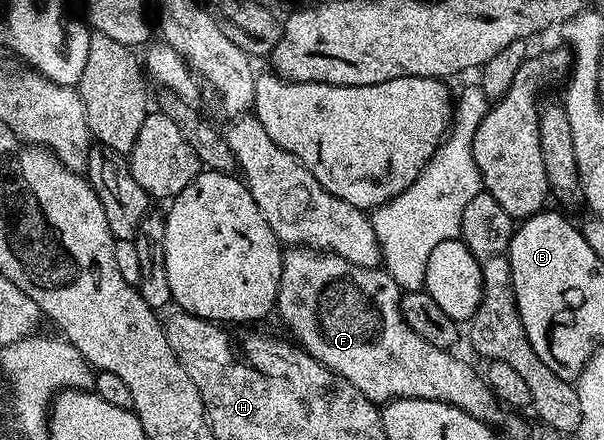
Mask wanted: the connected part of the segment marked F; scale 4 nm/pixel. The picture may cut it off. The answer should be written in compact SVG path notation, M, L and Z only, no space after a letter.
M290 247L283 252L282 270L280 271L280 291L278 292L278 303L276 306L277 316L282 316L284 324L290 328L291 333L297 338L297 344L305 349L311 357L314 357L322 365L327 365L333 373L348 379L348 383L352 383L352 387L356 387L356 391L360 391L360 395L364 395L368 400L375 403L385 403L388 401L398 401L399 399L424 399L425 401L443 401L449 405L455 405L457 409L464 410L468 415L472 415L478 421L489 422L490 416L500 408L499 402L496 400L493 389L484 380L483 374L477 373L470 365L465 365L458 357L453 357L453 352L445 349L437 349L432 343L428 343L424 339L420 339L420 335L416 335L416 331L412 331L412 327L408 327L408 323L402 314L402 289L396 283L396 279L392 279L392 275L387 273L385 268L369 269L368 267L360 267L356 263L348 263L348 259L340 259L340 255L335 253L327 253L311 249L309 247Z

